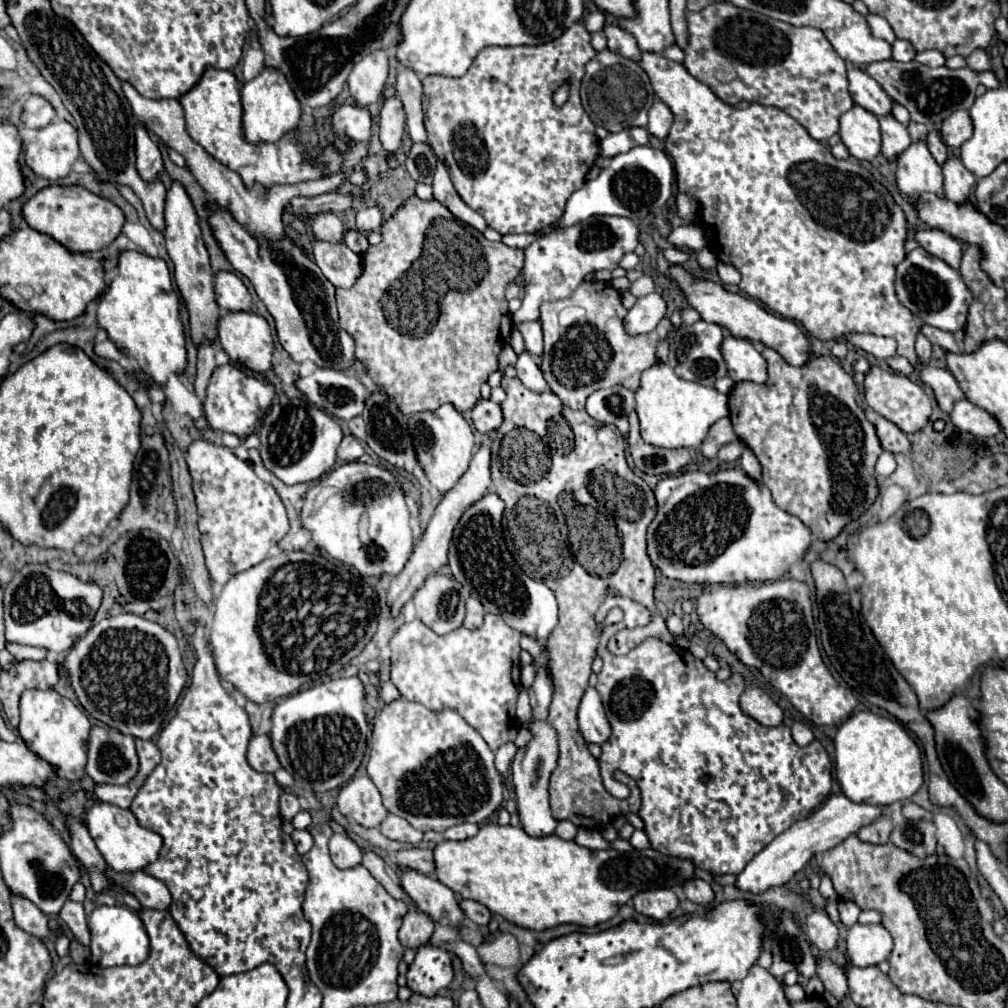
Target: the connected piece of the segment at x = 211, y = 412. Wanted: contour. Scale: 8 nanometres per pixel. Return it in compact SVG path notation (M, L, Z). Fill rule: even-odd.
M233 364L217 366L207 386L207 400L205 400L207 422L211 428L219 432L229 432L239 438L245 438L257 430L259 416L263 410L271 406L273 398L275 398L275 386L267 378L253 376L251 372L245 372Z

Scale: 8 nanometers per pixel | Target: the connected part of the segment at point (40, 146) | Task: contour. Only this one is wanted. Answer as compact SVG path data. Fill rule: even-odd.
M53 120L49 126L37 130L35 140L25 146L25 164L35 176L47 180L65 178L77 156L77 130L63 120Z

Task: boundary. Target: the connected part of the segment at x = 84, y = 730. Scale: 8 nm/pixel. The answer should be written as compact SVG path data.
M29 690L21 696L21 722L17 726L19 736L27 744L27 748L37 754L41 760L53 764L57 774L65 780L81 780L85 776L85 760L89 746L88 715L79 710L71 700L63 698L55 690Z

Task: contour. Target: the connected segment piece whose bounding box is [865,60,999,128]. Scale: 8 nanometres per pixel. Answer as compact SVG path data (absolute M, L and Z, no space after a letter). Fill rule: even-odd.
M883 60L883 62L869 64L865 72L873 76L893 100L901 102L909 110L911 120L921 122L929 128L939 128L941 122L947 116L951 116L955 110L969 110L975 102L975 90L979 84L983 84L985 88L999 88L999 80L995 78L993 72L989 70L975 72L967 66L959 70L951 70L947 66L929 68L915 60L907 64L897 60Z

